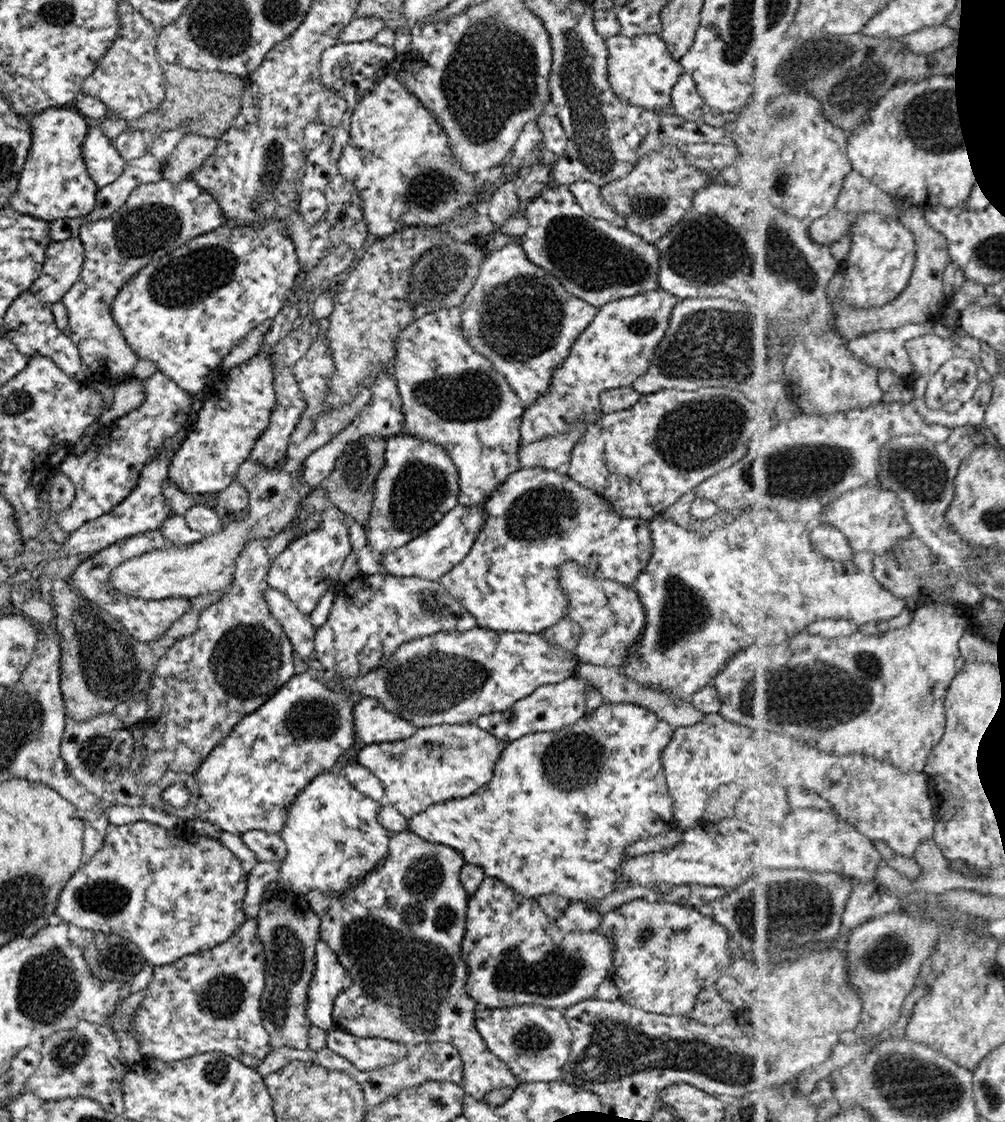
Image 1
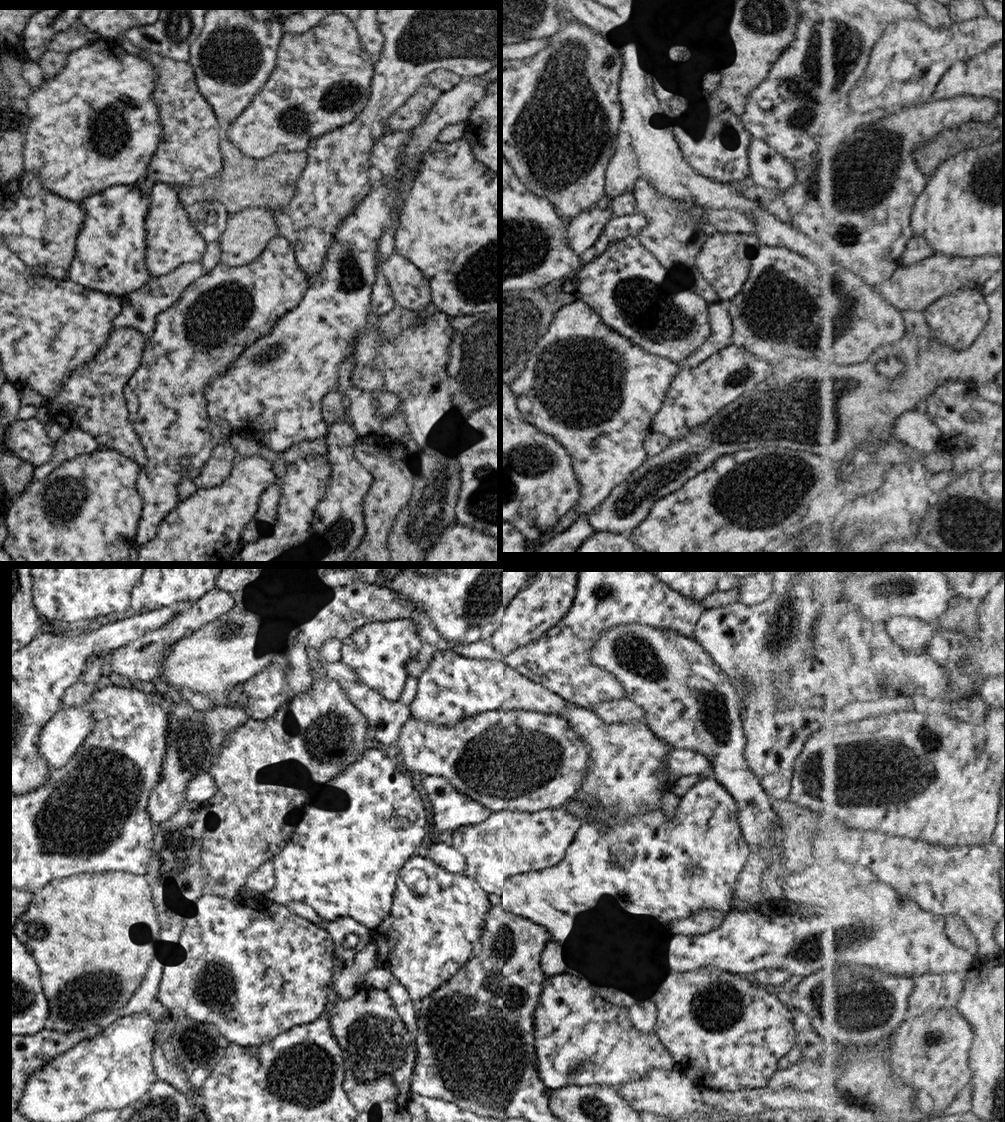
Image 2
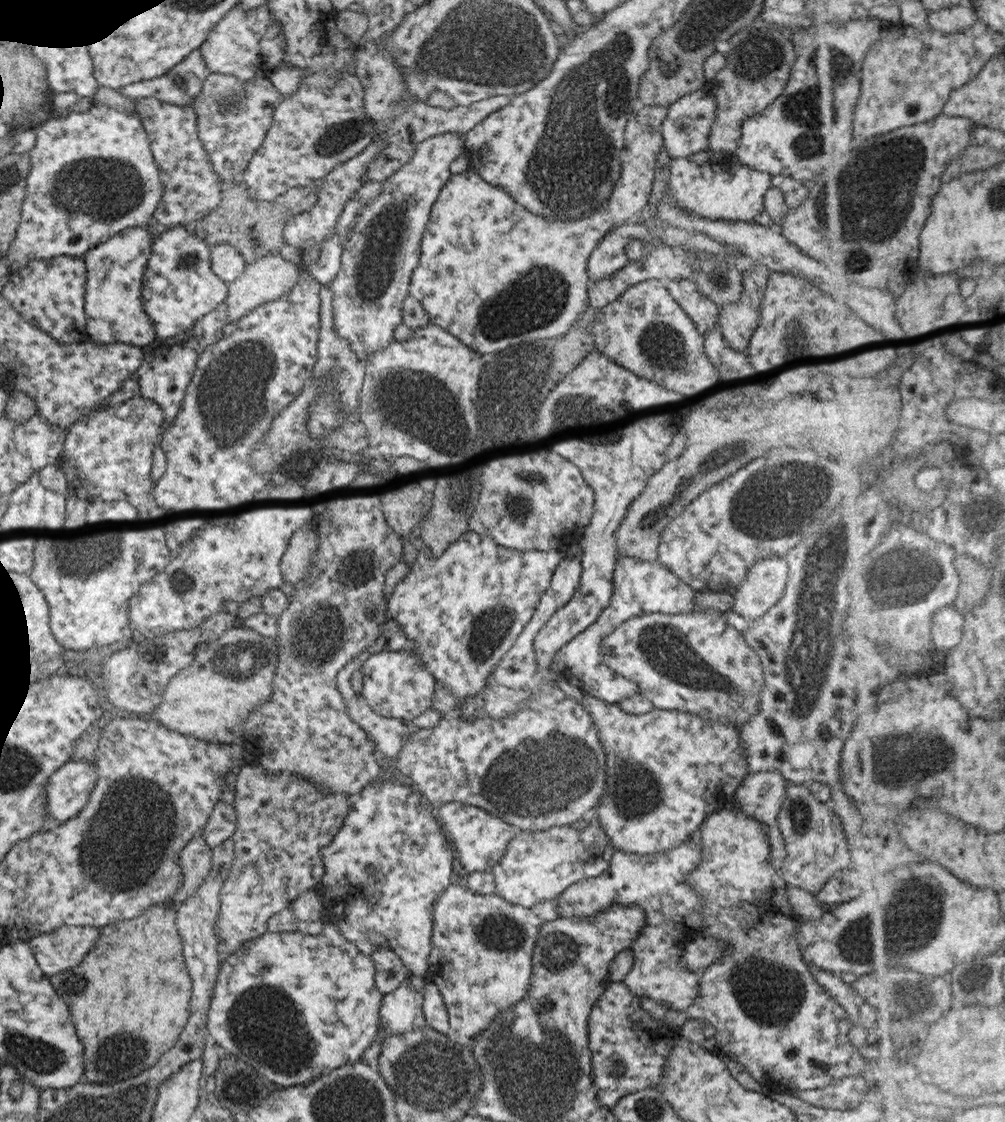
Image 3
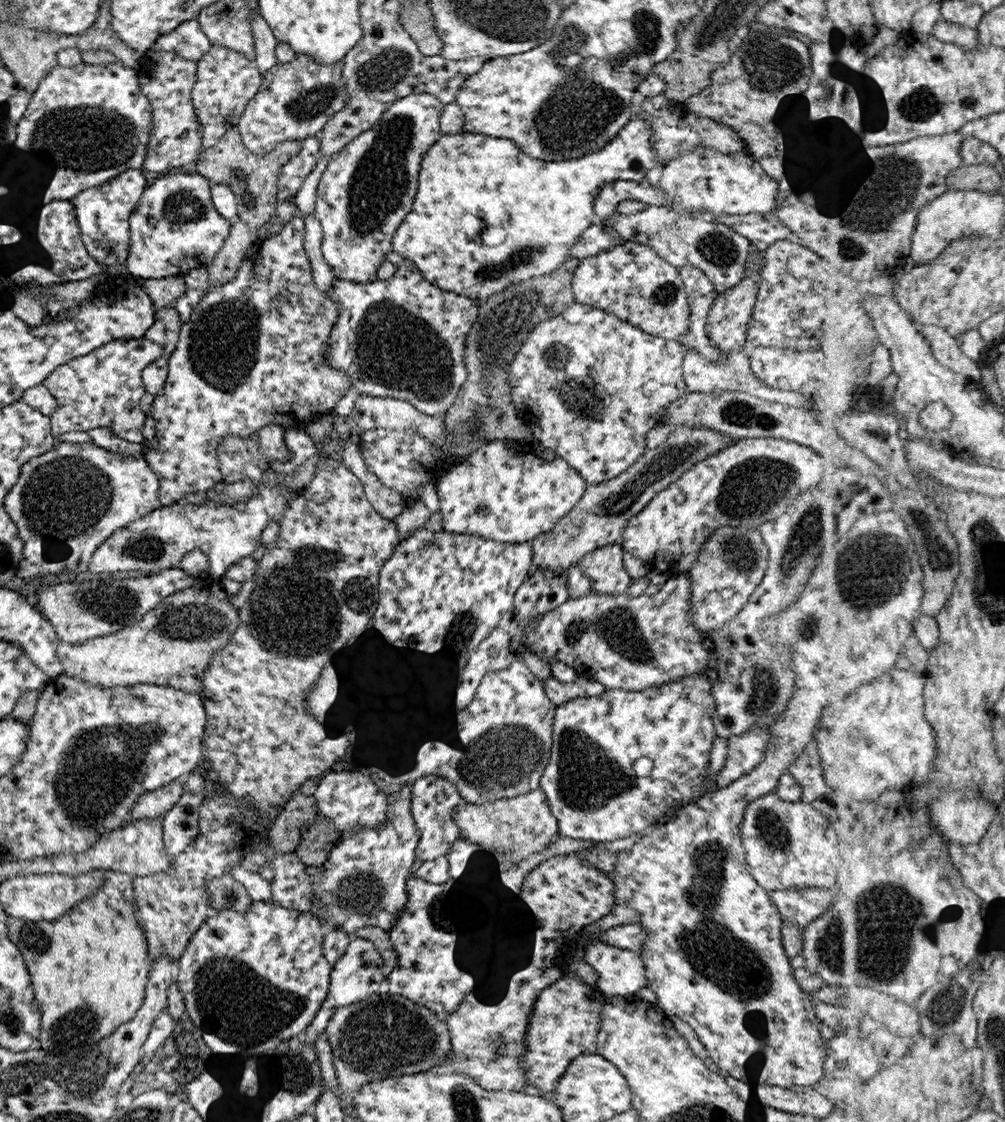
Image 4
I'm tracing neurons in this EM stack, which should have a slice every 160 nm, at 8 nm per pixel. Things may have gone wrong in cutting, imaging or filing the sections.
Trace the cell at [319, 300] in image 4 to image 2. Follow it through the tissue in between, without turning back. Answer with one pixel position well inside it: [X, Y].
[221, 314]

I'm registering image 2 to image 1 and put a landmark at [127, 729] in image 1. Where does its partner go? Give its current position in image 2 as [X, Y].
[208, 805]

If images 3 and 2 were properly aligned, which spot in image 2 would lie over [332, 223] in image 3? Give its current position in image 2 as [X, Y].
[323, 185]

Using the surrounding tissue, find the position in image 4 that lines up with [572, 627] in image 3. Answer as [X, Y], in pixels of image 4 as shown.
[539, 616]

